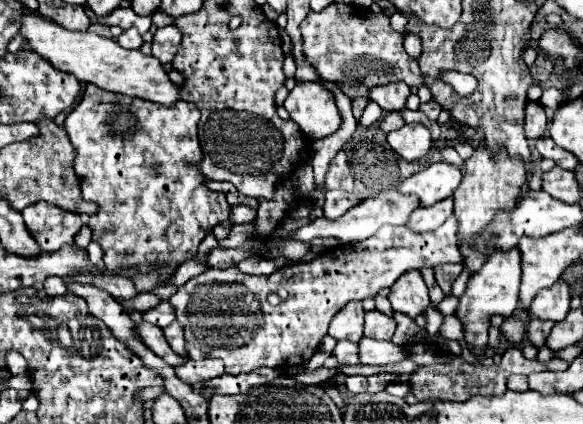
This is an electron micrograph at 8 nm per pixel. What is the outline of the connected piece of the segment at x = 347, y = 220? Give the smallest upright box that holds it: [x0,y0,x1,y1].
[295,189,419,243]

